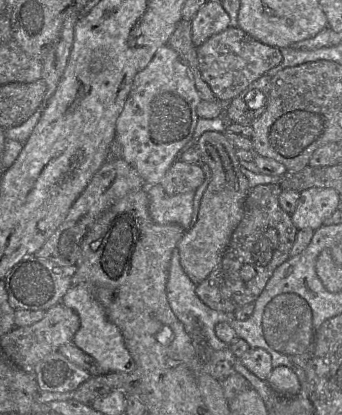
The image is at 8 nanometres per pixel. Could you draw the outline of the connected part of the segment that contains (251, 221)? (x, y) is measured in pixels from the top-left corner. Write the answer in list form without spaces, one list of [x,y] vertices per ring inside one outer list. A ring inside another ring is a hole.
[[[260,184],[250,189],[244,205],[243,217],[232,233],[228,247],[218,266],[201,283],[196,285],[196,294],[210,308],[226,313],[234,313],[239,308],[254,304],[264,290],[275,269],[290,258],[290,250],[296,240],[298,229],[294,225],[291,214],[285,212],[279,204],[282,189],[278,184]],[[244,264],[252,265],[256,275],[249,281],[240,277],[240,269]]]

